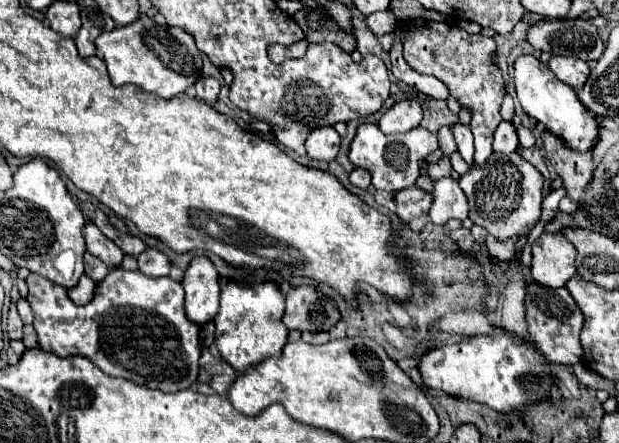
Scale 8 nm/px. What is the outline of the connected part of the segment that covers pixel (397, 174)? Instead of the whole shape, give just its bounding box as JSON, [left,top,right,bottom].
[348,123,438,191]

